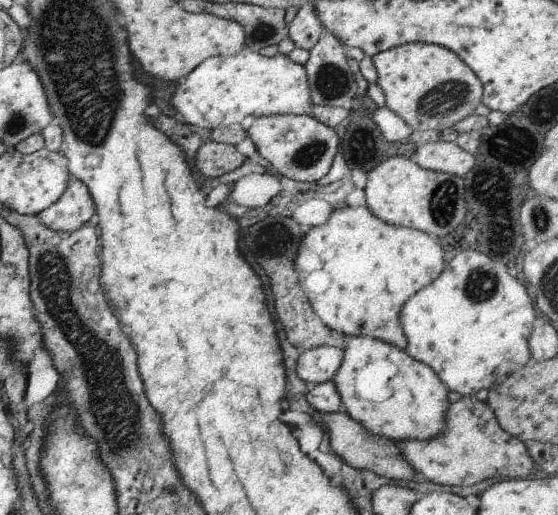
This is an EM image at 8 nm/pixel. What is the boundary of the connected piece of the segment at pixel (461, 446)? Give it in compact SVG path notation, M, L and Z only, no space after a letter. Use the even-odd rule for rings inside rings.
M464 395L447 406L441 436L395 442L395 446L419 477L437 487L473 486L487 478L525 478L536 470L525 444L504 432L486 402L479 402L471 395Z

